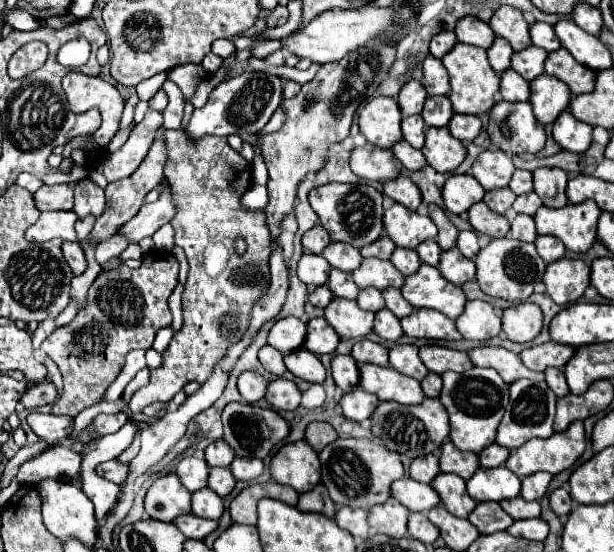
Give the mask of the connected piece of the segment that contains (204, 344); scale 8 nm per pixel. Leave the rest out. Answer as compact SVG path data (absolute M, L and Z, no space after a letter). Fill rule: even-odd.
M169 129L165 133L165 141L169 149L165 175L171 185L171 199L177 207L171 225L175 229L175 243L183 247L189 261L187 282L182 294L183 327L175 333L169 347L163 351L163 365L151 369L149 385L133 395L129 403L133 413L141 413L147 405L155 401L171 401L189 381L205 383L213 373L215 365L227 353L227 349L241 341L241 337L247 333L251 309L269 289L269 253L271 253L269 225L263 213L245 211L237 205L237 199L241 197L243 189L249 189L251 185L249 163L227 145L225 137L209 135L193 141L189 135L185 135L183 129ZM239 237L247 243L247 251L243 255L235 253L235 243Z

